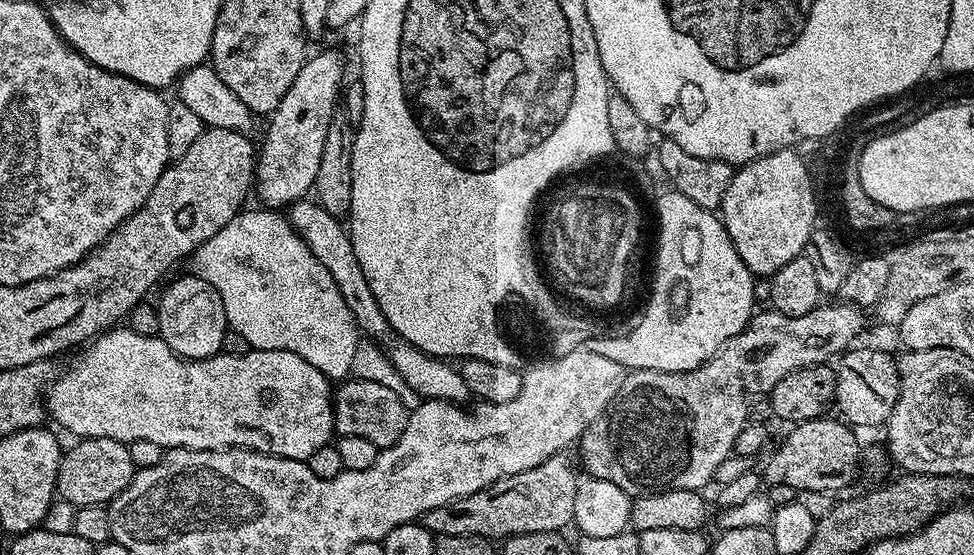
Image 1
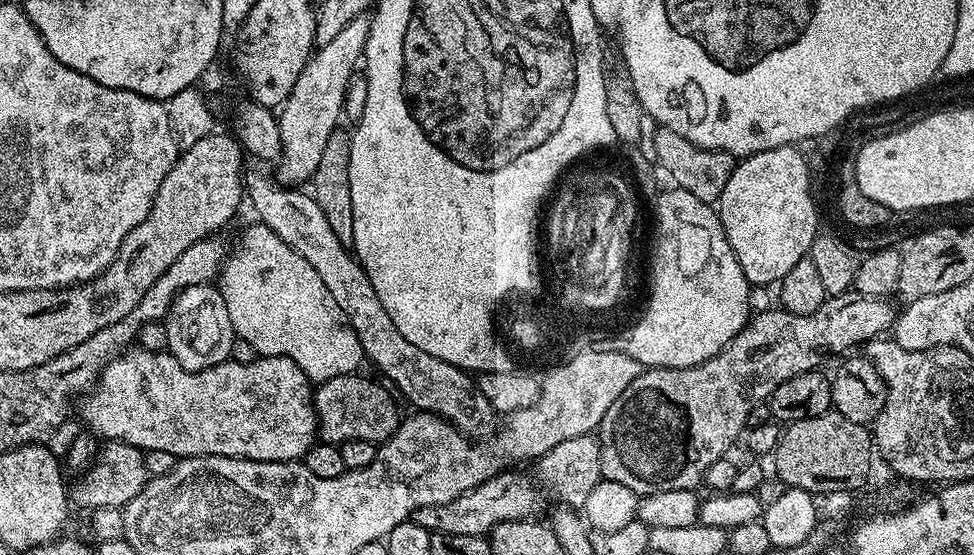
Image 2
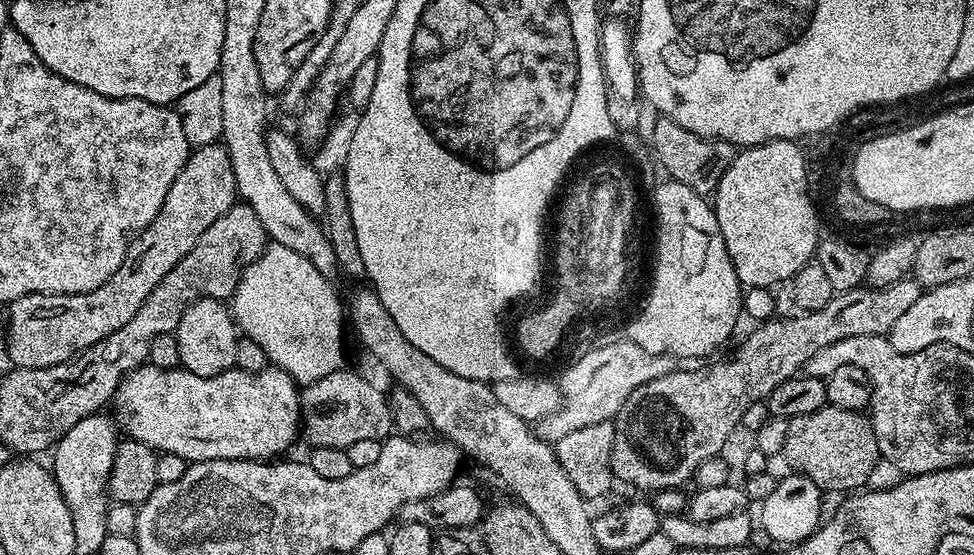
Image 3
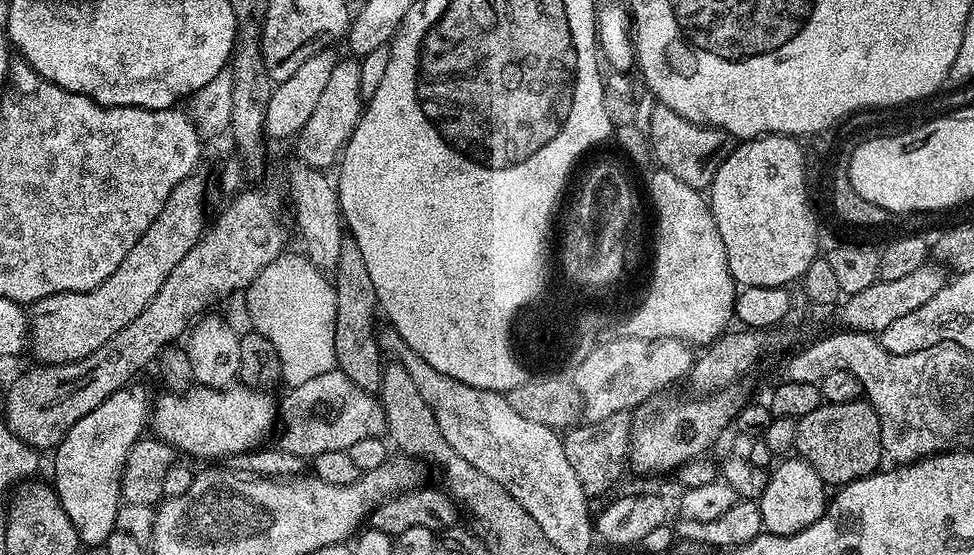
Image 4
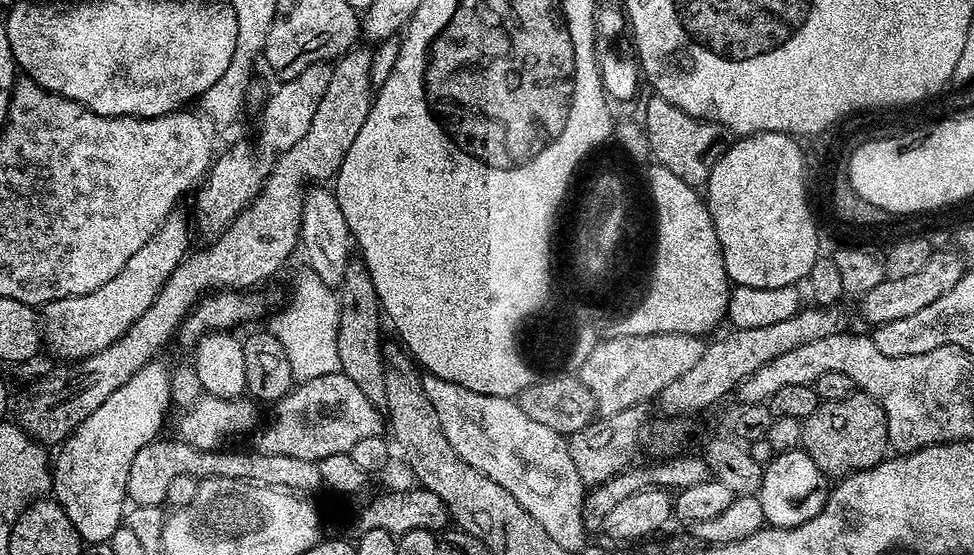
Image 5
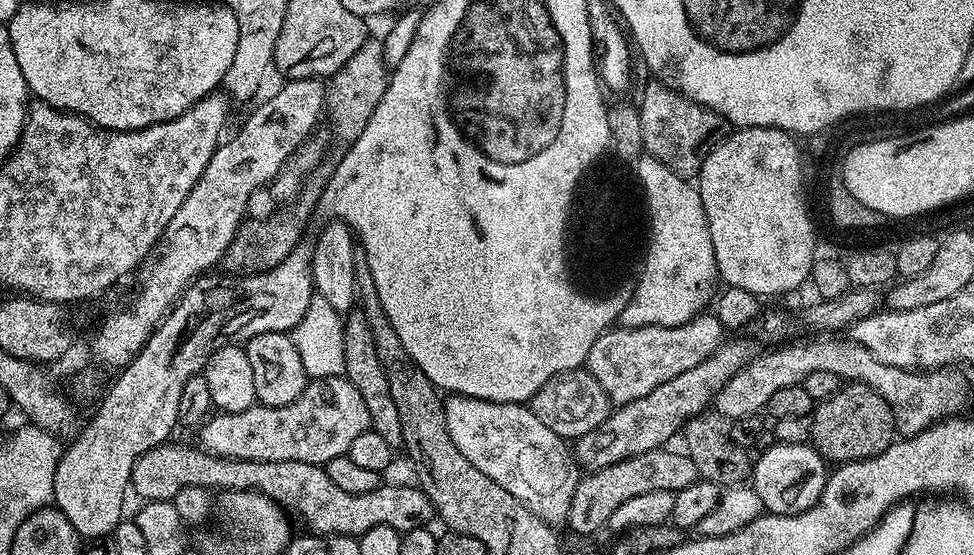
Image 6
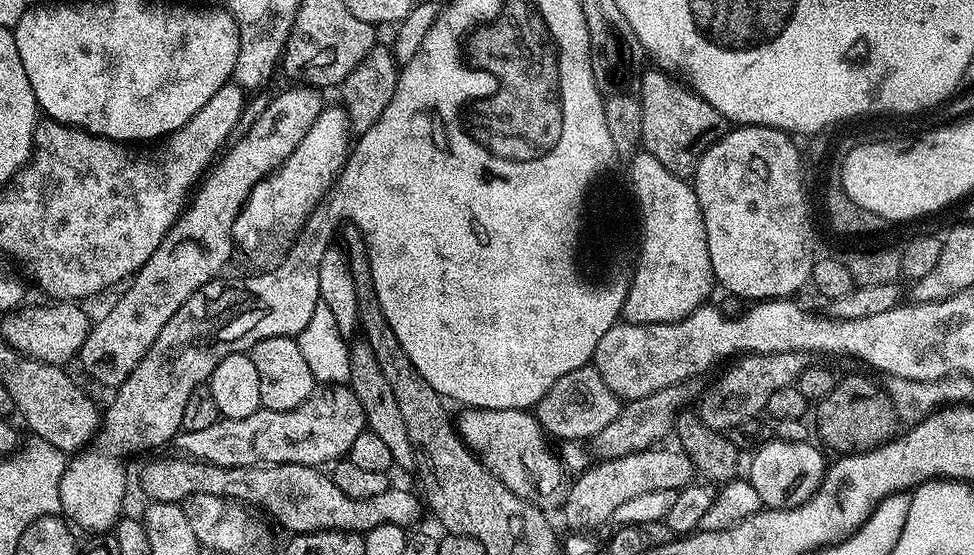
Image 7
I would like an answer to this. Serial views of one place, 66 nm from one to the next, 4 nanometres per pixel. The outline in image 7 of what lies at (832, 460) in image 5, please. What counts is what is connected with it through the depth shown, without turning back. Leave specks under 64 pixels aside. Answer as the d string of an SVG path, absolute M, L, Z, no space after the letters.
M848 376L837 379L834 390L826 394L814 408L814 428L824 439L825 449L833 448L836 454L869 452L889 443L897 435L898 417L892 397L884 384L875 384L868 376Z

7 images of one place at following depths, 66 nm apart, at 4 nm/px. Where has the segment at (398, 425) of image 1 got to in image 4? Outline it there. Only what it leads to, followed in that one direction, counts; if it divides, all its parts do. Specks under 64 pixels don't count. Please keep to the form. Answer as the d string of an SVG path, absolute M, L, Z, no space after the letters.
M338 370L327 372L326 374L318 374L318 378L310 378L310 382L302 382L302 386L291 389L287 393L289 396L281 401L279 409L279 417L282 419L282 428L284 424L284 433L278 440L279 447L290 450L290 454L298 454L302 458L311 458L318 454L326 454L326 450L342 450L346 452L350 446L354 446L354 442L359 442L361 438L381 438L387 433L386 414L384 408L380 405L379 399L373 393L362 390L362 386L354 386L354 382L350 382L350 378L346 378L346 374L342 374Z

